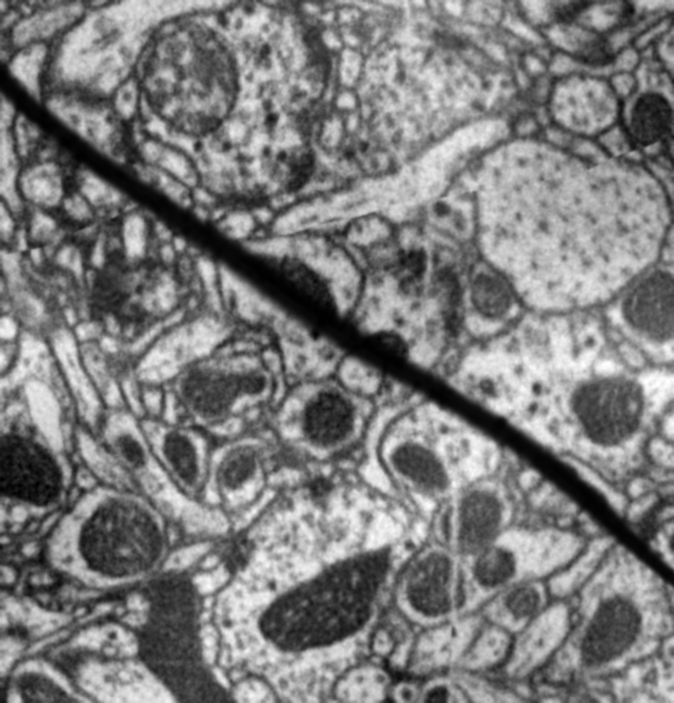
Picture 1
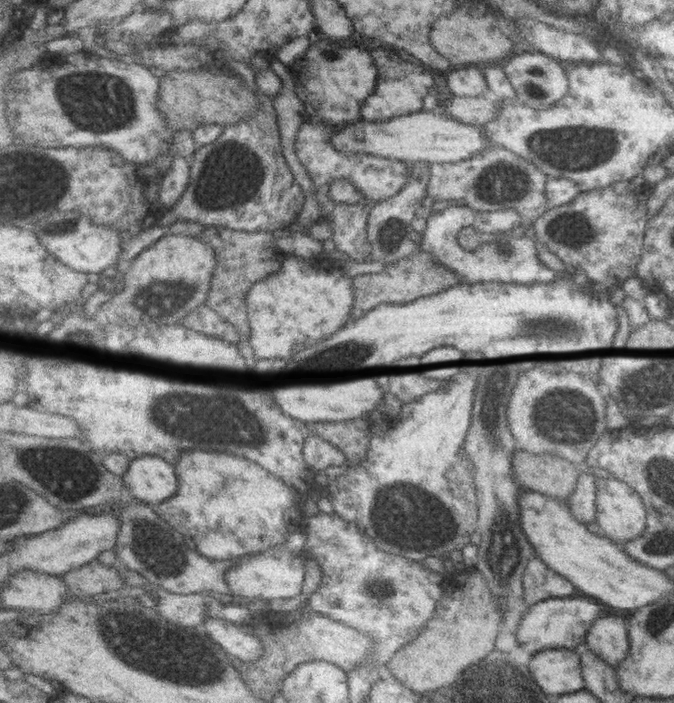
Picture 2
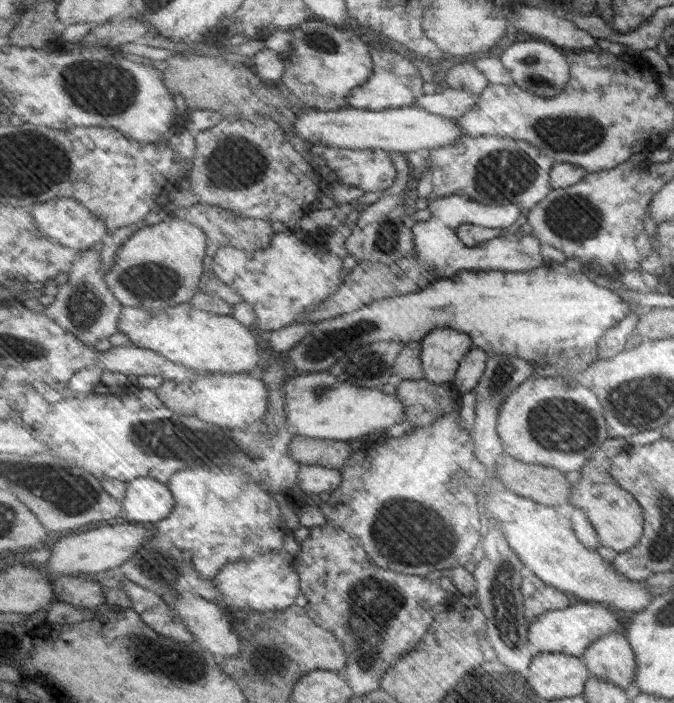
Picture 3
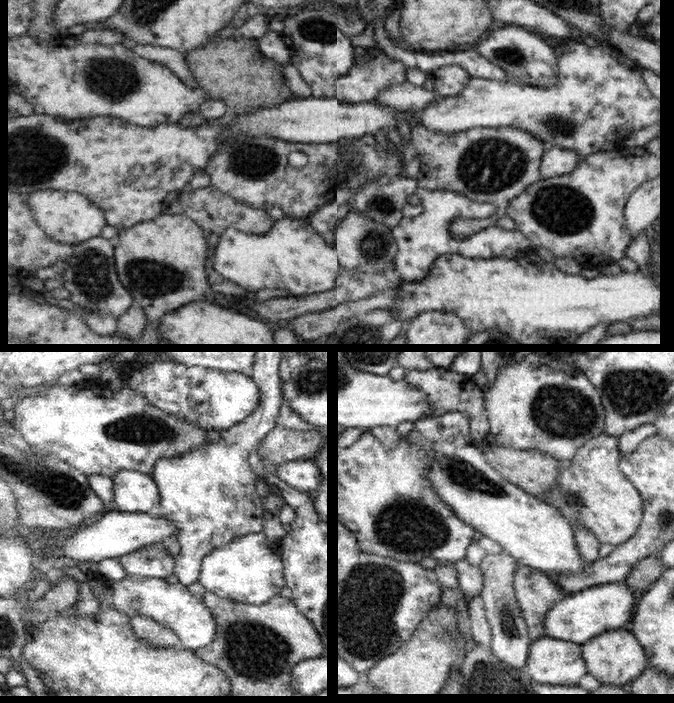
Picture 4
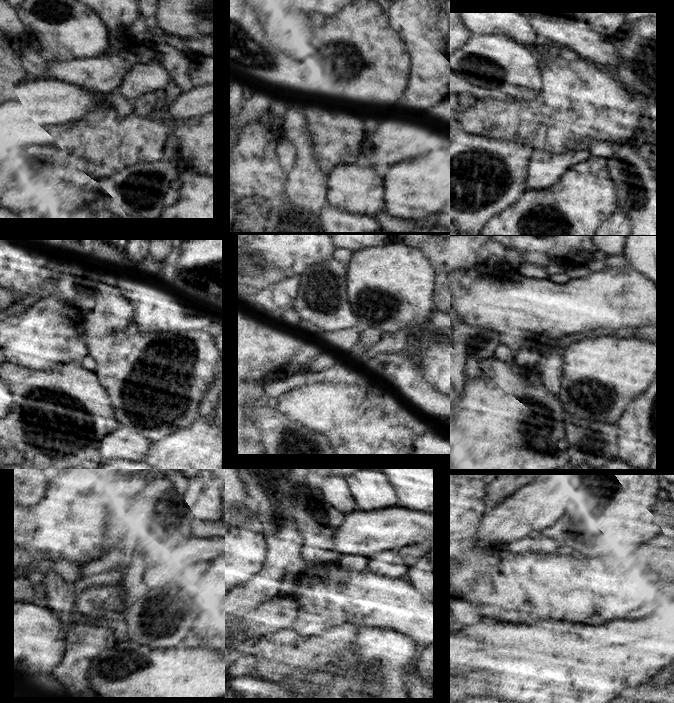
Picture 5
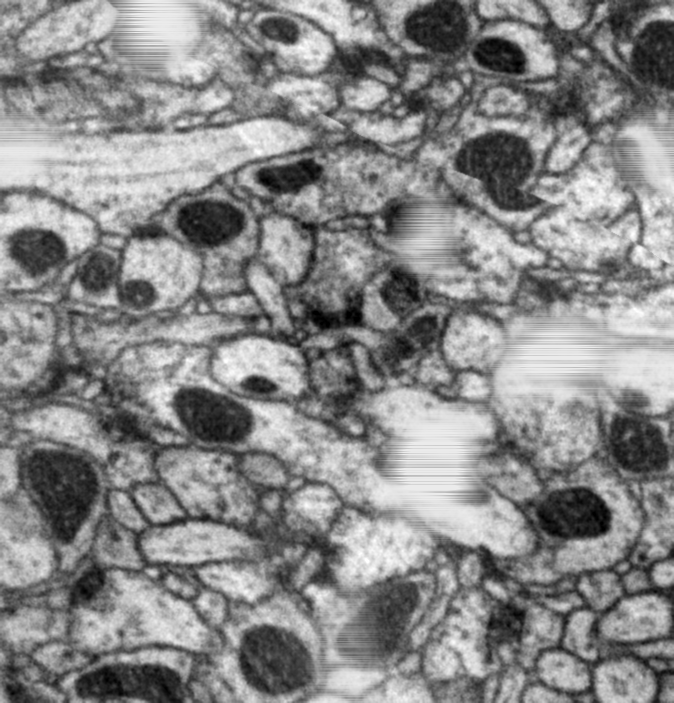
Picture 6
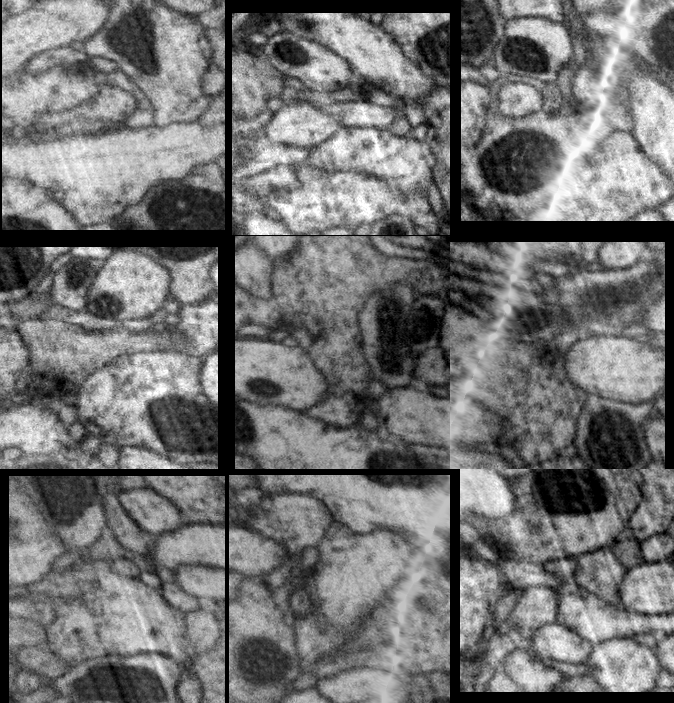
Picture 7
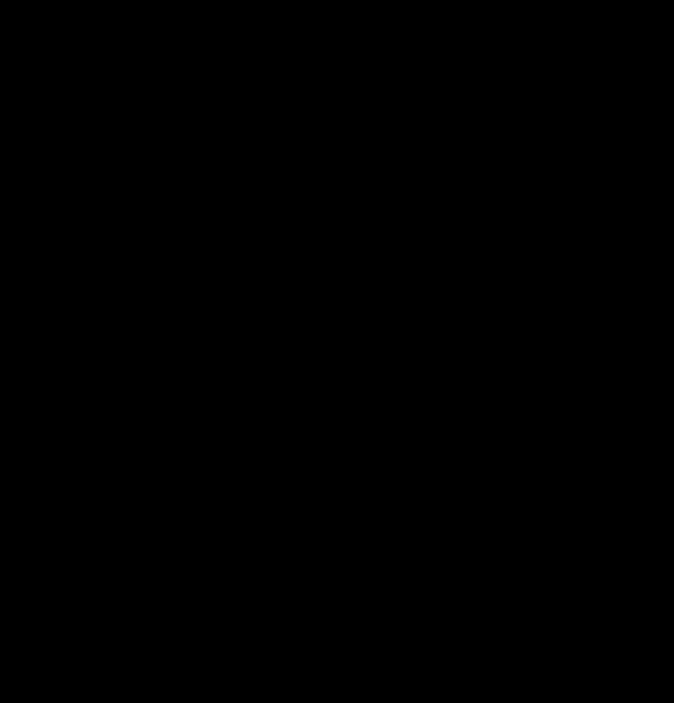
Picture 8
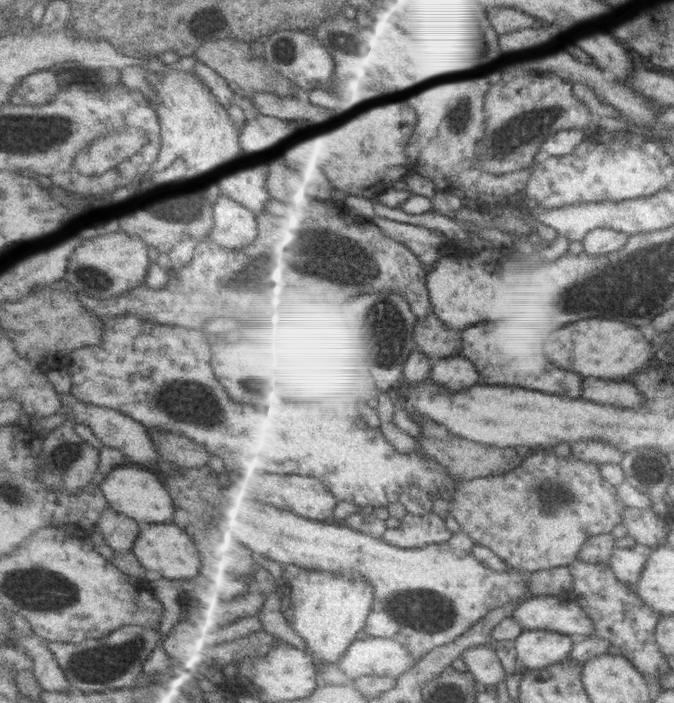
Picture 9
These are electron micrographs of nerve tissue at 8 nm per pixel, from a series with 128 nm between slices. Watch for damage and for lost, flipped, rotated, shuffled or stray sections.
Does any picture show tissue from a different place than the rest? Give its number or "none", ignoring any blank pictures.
1

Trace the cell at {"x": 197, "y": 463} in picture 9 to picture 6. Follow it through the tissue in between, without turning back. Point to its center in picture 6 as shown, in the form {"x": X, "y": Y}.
{"x": 265, "y": 469}

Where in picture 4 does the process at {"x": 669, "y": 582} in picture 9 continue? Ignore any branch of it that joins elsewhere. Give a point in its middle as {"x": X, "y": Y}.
{"x": 581, "y": 617}

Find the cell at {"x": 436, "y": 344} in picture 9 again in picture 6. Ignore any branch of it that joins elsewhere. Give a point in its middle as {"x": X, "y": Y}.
{"x": 434, "y": 370}

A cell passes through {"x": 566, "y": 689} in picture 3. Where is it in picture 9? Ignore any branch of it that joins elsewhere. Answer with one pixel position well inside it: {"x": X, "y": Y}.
{"x": 538, "y": 650}

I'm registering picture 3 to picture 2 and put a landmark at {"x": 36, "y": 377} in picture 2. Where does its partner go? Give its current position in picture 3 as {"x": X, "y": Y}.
{"x": 35, "y": 403}

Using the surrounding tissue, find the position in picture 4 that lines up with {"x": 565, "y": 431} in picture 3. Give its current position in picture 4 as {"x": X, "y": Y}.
{"x": 565, "y": 422}

